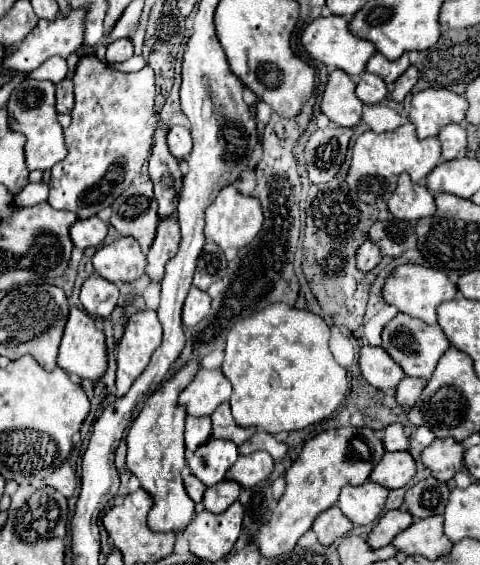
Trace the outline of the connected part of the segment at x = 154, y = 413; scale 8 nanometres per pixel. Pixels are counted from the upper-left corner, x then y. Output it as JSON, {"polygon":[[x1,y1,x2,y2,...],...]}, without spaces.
{"polygon":[[189,360,181,370,177,370,169,380,165,380,143,404,139,416,133,420,129,432,127,432,127,468,139,478,141,488,147,490,155,504,149,512,149,528,159,532,179,532,183,530,191,516,195,504,185,492,181,470,185,468,185,442,183,442,183,424,187,418,185,406,179,404,181,390,187,388,187,384,195,378,199,372,201,362]]}

